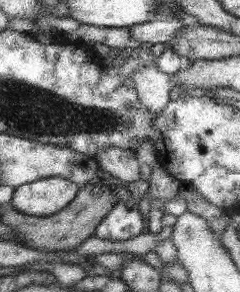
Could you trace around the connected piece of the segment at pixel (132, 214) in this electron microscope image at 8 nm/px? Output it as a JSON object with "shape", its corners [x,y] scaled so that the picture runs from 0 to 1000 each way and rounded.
{"shape":[[[463,627],[483,699],[471,716],[413,760],[392,805],[446,825],[513,825],[588,798],[596,736],[575,719],[575,685],[558,685],[504,634]]]}

